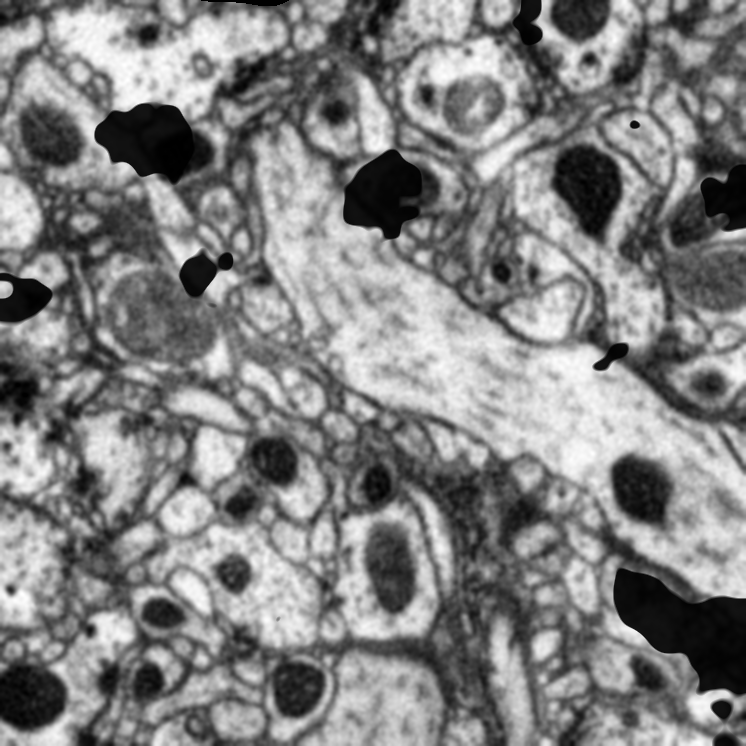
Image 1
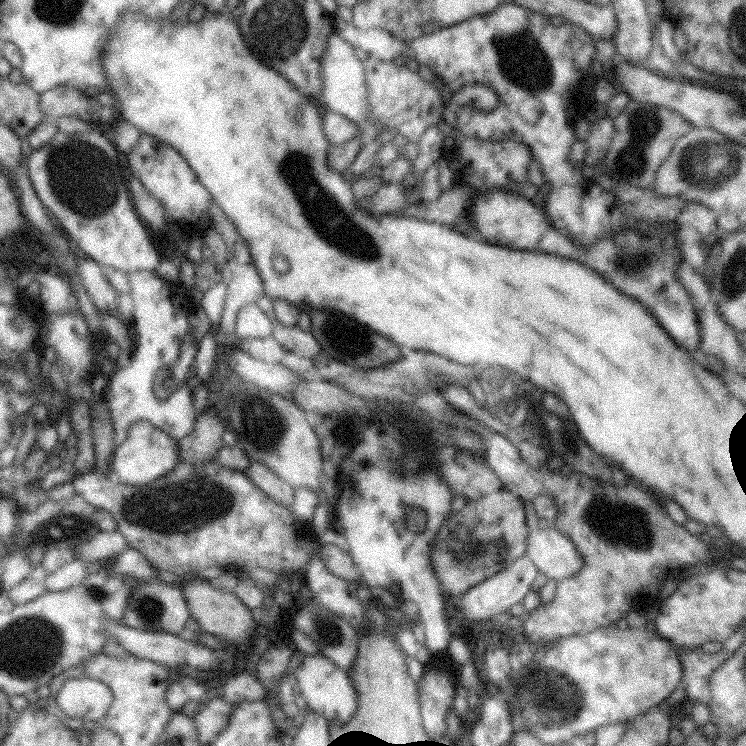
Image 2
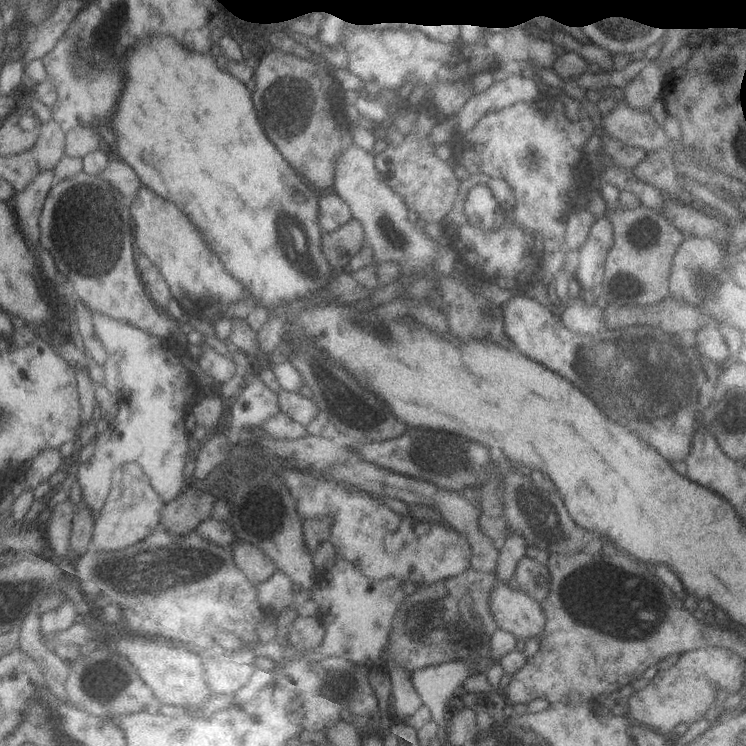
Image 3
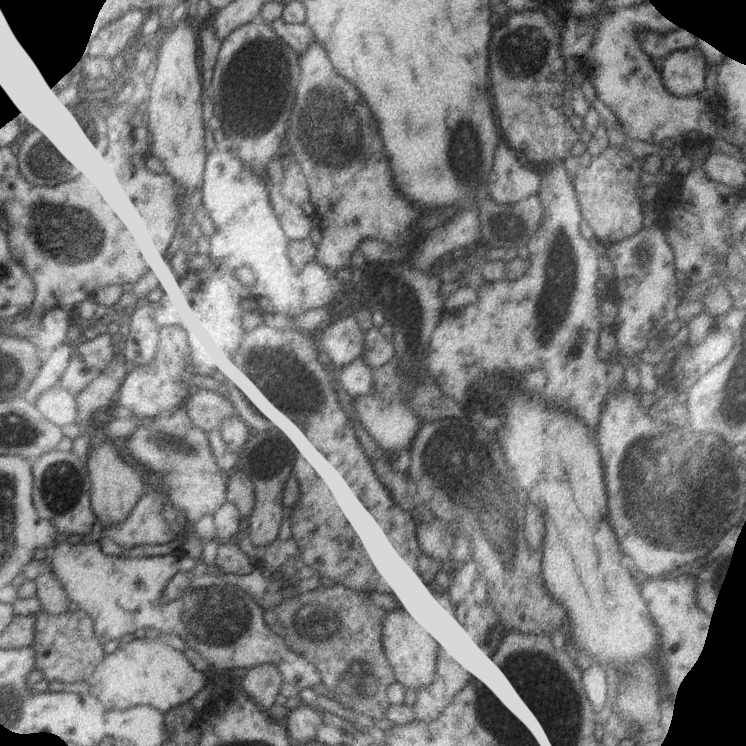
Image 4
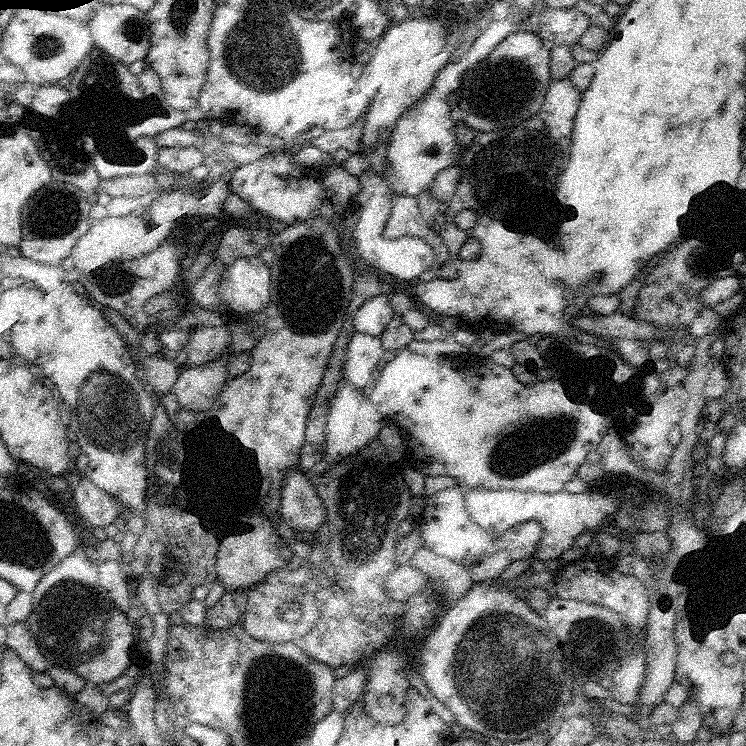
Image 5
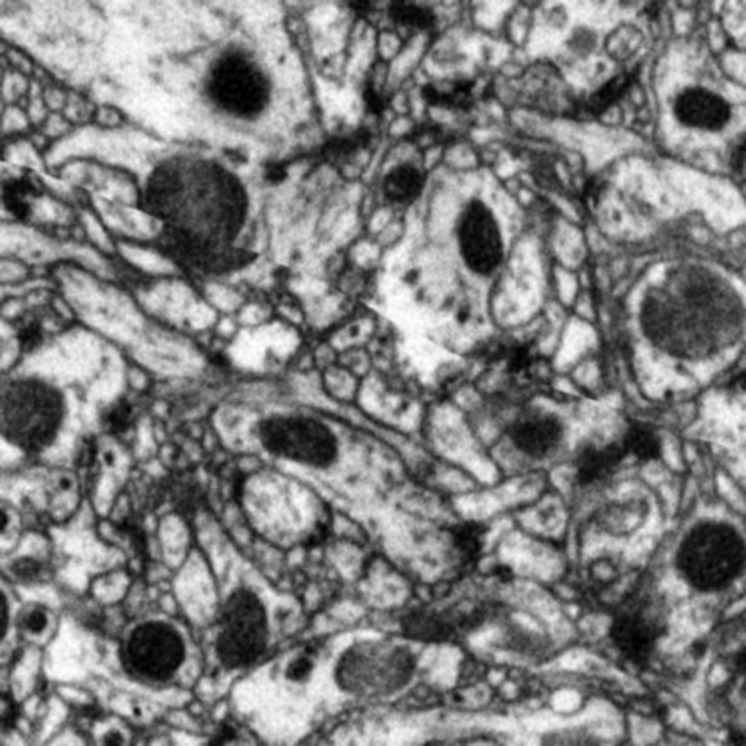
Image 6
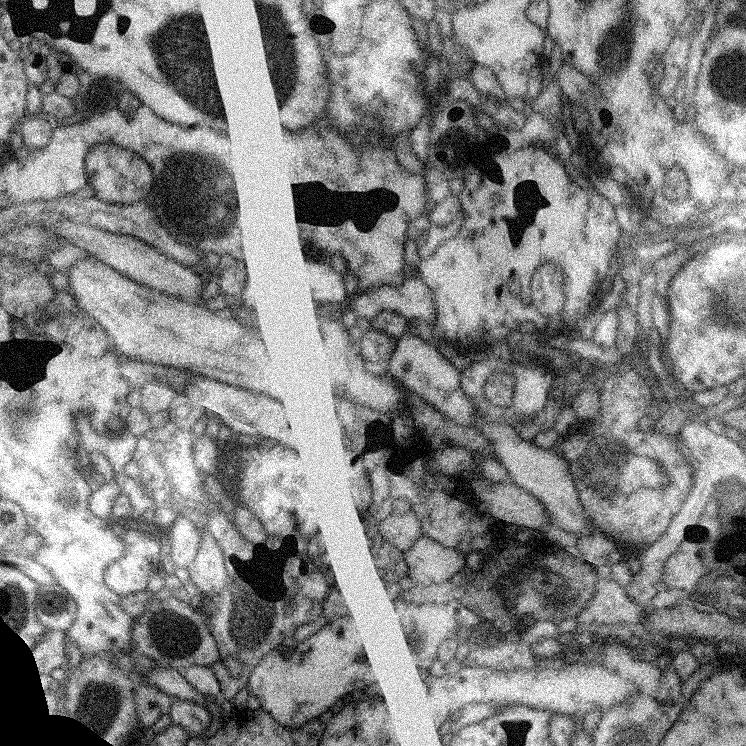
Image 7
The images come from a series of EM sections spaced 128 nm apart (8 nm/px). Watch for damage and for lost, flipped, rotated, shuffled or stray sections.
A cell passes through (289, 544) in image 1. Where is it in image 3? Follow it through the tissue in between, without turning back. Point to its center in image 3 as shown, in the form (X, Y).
(252, 563)

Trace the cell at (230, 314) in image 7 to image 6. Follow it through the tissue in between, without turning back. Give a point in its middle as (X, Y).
(167, 356)

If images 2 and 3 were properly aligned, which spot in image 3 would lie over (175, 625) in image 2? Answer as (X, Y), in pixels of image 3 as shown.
(140, 702)

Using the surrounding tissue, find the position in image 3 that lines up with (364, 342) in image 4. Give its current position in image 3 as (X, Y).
(274, 401)

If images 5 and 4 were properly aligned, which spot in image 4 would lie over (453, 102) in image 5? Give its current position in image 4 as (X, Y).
(231, 135)

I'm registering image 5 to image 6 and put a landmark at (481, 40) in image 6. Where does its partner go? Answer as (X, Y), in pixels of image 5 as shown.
(730, 414)

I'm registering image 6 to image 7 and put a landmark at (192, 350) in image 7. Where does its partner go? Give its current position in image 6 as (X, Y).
(205, 370)

